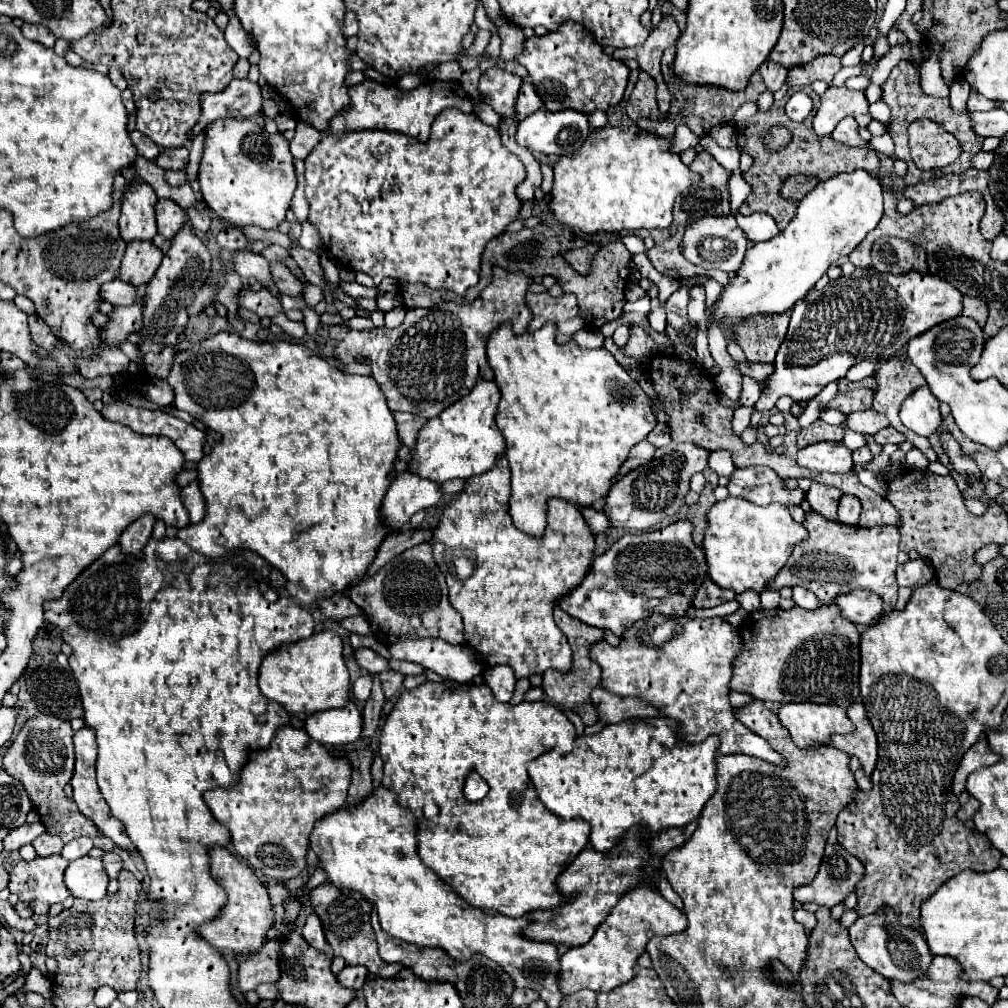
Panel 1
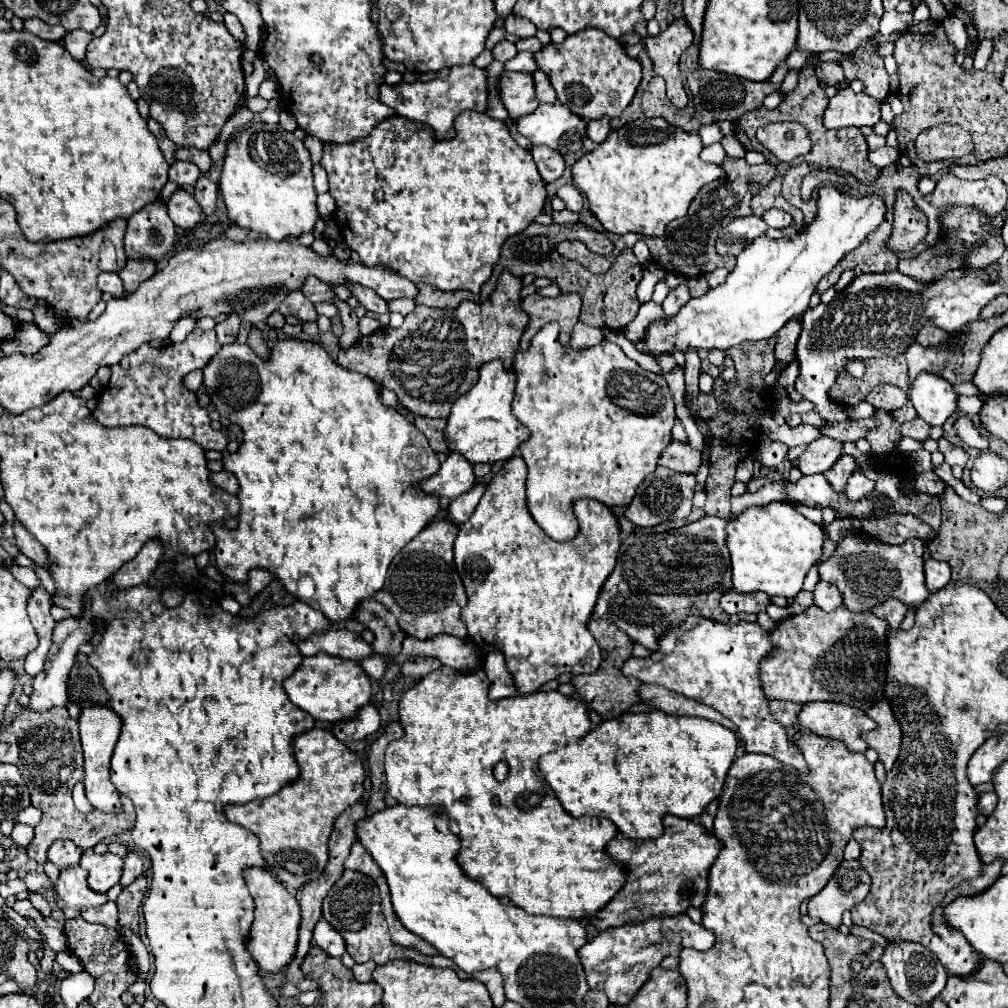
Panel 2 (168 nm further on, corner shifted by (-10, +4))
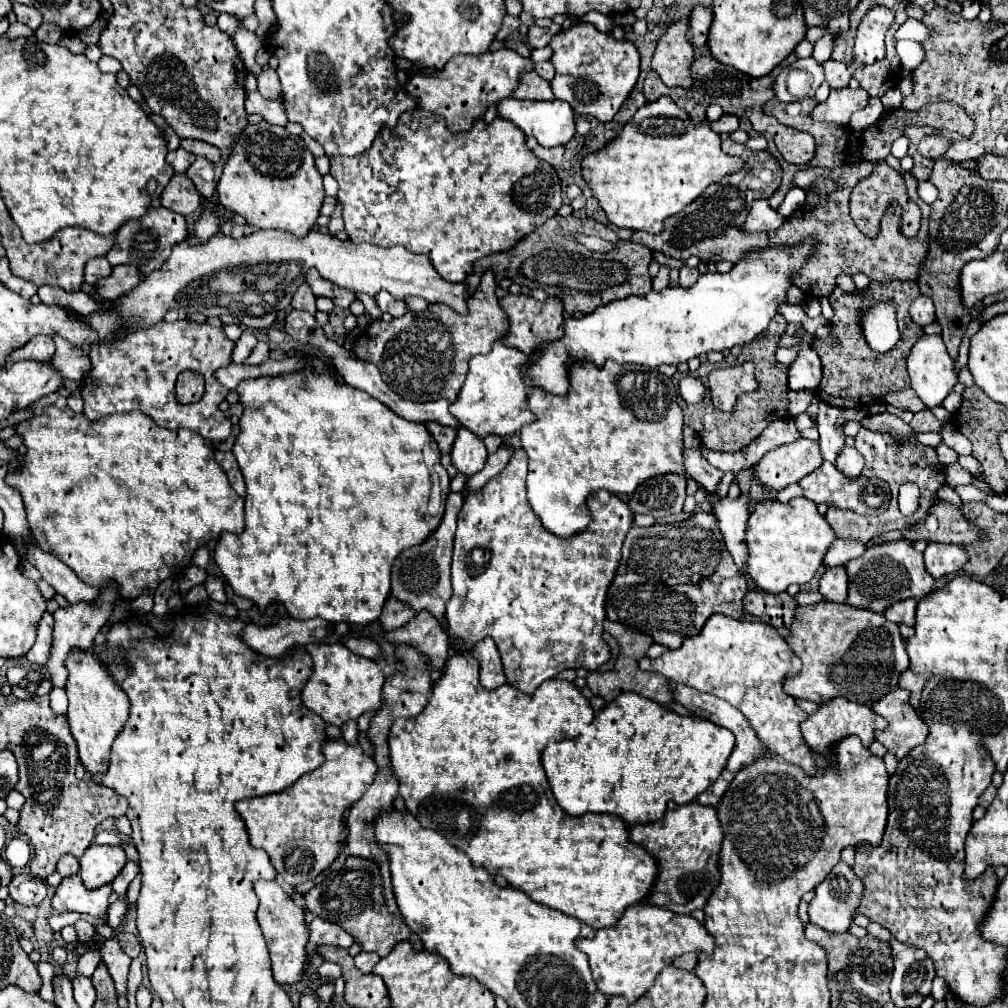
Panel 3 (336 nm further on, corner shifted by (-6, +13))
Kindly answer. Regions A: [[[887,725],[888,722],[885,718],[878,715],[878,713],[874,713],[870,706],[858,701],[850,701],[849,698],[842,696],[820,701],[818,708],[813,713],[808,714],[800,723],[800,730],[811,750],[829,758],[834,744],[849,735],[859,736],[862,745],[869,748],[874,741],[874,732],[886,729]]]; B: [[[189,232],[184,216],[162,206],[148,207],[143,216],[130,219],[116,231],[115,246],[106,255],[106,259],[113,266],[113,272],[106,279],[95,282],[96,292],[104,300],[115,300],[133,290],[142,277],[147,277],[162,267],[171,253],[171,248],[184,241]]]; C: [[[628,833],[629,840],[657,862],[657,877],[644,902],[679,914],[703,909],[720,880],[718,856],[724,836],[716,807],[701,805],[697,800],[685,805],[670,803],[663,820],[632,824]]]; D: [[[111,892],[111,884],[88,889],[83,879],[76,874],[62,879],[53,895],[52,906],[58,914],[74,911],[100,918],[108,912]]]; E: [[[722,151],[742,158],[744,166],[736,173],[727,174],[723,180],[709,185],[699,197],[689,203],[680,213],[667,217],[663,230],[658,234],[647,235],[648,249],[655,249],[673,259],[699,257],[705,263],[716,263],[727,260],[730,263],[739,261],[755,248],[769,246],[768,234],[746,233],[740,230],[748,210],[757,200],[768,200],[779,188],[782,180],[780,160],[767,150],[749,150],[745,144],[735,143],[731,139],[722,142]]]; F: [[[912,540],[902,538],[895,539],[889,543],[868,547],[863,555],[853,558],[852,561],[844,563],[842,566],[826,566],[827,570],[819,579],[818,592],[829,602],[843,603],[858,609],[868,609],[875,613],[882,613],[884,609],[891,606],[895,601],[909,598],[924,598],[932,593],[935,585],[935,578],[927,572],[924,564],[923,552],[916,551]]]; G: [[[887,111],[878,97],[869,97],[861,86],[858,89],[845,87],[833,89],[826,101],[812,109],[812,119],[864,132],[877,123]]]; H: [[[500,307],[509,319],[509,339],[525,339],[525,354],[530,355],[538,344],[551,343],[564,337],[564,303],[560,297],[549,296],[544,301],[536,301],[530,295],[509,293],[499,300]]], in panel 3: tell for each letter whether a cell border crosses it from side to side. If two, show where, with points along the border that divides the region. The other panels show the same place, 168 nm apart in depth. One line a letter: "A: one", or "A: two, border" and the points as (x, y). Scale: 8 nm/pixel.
A: one
B: two, border (113, 266), (122, 263), (132, 264), (139, 271), (141, 277)
C: one
D: one
E: one
F: two, border (842, 566), (847, 577), (846, 601)
G: two, border (869, 97), (868, 102), (849, 118), (847, 126)
H: one

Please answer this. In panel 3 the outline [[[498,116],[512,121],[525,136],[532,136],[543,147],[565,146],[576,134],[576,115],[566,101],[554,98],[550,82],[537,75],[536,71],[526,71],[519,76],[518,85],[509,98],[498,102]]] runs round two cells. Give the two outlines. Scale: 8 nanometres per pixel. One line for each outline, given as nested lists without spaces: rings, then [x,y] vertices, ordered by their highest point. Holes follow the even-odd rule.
[[[534,70],[523,72],[519,76],[518,85],[516,85],[512,96],[515,99],[533,101],[554,99],[550,82],[539,77]]]
[[[511,96],[498,102],[496,108],[499,117],[515,123],[525,136],[533,135],[543,147],[565,146],[576,134],[576,115],[566,101],[556,98],[545,101],[520,100]]]

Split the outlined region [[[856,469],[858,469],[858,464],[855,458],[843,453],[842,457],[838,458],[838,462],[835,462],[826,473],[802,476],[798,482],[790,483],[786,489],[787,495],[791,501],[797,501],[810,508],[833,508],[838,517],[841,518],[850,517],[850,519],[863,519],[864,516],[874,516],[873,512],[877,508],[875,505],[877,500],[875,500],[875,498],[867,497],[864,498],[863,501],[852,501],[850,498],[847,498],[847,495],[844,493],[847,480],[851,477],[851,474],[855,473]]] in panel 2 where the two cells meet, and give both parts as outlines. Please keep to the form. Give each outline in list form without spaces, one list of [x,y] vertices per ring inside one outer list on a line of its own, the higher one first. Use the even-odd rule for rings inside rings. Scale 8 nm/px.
[[[842,454],[842,457],[838,458],[838,462],[835,462],[831,469],[823,473],[823,476],[831,484],[832,489],[844,493],[847,480],[851,477],[851,474],[855,473],[858,469],[858,464],[853,456],[849,454]]]
[[[823,473],[802,476],[798,482],[790,483],[786,492],[791,501],[814,509],[833,508],[841,518],[863,519],[864,516],[874,516],[873,512],[877,508],[877,500],[873,497],[852,501],[845,493],[832,489]]]

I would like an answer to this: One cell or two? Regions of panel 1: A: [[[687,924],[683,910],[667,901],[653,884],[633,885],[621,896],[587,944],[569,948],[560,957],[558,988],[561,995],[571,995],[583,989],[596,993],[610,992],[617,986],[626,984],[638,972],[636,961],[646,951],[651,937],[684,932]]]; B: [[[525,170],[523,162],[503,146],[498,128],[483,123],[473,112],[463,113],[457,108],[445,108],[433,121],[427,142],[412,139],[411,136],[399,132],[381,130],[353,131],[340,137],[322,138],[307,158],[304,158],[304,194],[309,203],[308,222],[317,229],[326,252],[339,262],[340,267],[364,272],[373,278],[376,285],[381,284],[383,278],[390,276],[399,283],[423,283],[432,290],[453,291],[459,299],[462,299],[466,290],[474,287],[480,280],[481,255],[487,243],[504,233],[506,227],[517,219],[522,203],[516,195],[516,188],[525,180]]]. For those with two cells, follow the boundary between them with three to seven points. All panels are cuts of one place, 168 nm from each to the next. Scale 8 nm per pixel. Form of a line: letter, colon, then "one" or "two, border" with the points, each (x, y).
A: one
B: one

